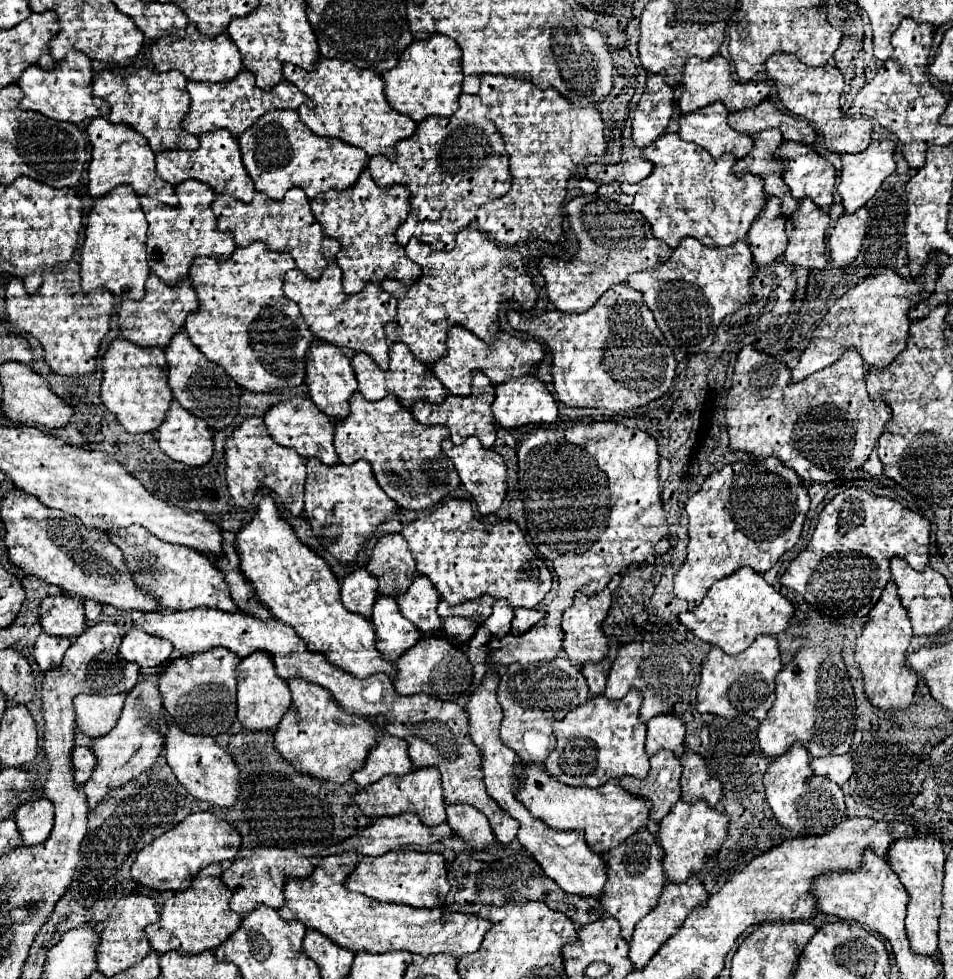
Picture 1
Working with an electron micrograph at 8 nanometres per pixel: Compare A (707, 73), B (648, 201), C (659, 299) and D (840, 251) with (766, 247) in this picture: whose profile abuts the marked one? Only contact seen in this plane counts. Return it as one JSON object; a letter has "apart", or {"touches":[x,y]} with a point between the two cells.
{"A":"apart","B":{"touches":[756,218]},"C":{"touches":[751,253]},"D":"apart"}

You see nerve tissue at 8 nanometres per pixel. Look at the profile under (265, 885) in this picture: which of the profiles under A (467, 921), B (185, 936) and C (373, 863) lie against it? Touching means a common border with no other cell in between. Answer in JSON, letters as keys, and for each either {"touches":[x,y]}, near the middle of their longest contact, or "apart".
{"A":{"touches":[294,877]},"B":{"touches":[231,895]},"C":"apart"}

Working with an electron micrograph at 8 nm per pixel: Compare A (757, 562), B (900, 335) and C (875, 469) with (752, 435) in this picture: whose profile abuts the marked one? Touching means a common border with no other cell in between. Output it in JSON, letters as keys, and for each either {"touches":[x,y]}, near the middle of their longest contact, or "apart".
{"A":{"touches":[783,464]},"B":{"touches":[831,365]},"C":{"touches":[867,458]}}

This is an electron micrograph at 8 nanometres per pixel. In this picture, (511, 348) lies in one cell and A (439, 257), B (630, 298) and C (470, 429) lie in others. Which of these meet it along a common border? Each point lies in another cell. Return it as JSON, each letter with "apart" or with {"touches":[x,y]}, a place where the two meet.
{"A":{"touches":[467,330]},"B":{"touches":[539,342]},"C":{"touches":[472,384]}}

